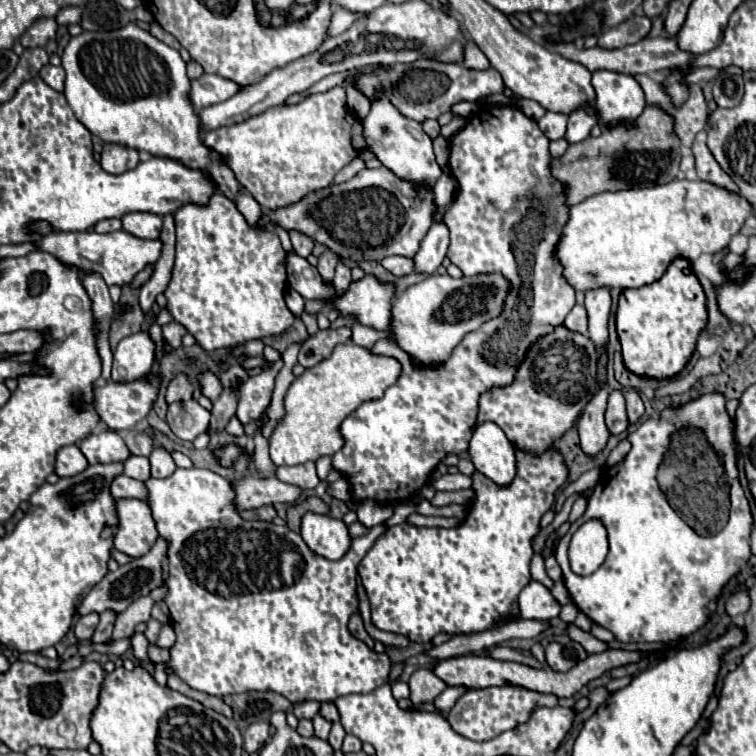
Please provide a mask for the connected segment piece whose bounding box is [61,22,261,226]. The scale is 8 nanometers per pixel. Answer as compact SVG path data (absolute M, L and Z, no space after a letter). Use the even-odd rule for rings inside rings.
M127 24L123 28L111 30L111 32L83 32L79 36L73 36L69 44L63 50L61 56L61 66L65 68L65 98L75 112L77 120L93 134L99 136L103 142L113 142L113 144L123 144L135 150L149 152L153 156L167 156L173 160L183 162L189 168L199 168L205 170L219 188L223 188L223 194L233 200L239 208L239 212L245 216L245 220L251 226L255 224L255 216L259 216L259 204L247 196L247 192L239 186L235 176L231 176L231 170L219 156L211 160L211 152L203 148L201 142L201 132L199 132L199 116L195 108L191 108L191 100L187 100L187 88L189 78L185 72L185 62L179 56L177 50L169 48L161 40L153 38L149 32L141 30L137 24Z

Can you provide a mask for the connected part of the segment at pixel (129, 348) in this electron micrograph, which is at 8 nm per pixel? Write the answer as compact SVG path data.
M137 332L123 338L113 354L113 382L133 382L147 376L155 360L155 346L147 332Z

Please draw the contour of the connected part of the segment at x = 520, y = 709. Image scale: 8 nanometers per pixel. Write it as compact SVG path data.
M503 684L503 686L487 686L487 688L469 688L451 708L451 712L447 714L447 722L451 724L451 728L475 742L485 742L491 740L495 736L499 736L501 732L507 732L519 724L525 724L533 712L537 708L543 706L557 706L557 696L555 694L541 694L517 684Z

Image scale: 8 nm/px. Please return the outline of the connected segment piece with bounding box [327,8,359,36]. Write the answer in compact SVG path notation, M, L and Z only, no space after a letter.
M335 8L333 16L331 16L331 24L327 28L327 36L337 36L337 34L345 32L357 18L359 16L351 16L351 12L339 12L339 8Z

